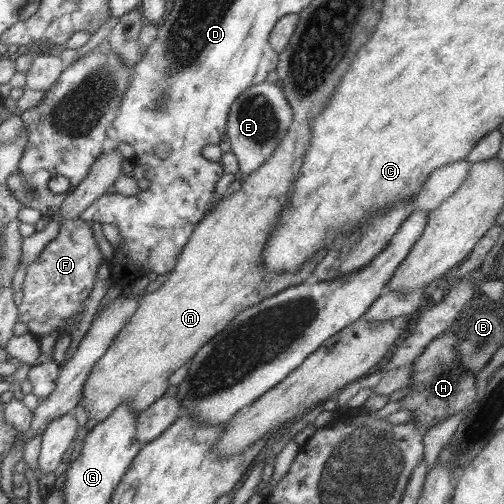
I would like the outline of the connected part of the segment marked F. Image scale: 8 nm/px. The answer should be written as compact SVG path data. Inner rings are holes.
M77 216L58 219L58 232L55 238L50 240L41 254L29 264L28 268L25 268L21 287L22 298L18 305L18 321L23 322L27 326L28 332L37 338L46 338L55 329L58 335L70 334L69 325L81 313L81 303L89 295L89 291L95 283L97 267L105 262L108 261L99 253L92 230L84 220Z

